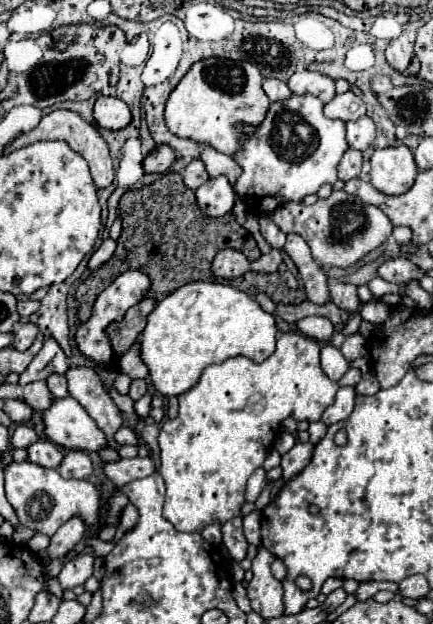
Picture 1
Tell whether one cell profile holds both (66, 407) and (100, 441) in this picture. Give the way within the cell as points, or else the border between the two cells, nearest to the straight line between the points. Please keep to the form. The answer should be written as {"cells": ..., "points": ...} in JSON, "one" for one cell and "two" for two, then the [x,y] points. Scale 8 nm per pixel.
{"cells":"one","points":[[84,425]]}

